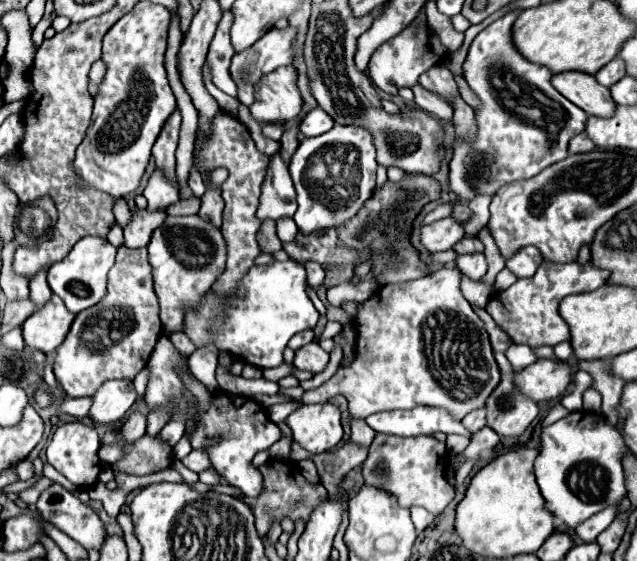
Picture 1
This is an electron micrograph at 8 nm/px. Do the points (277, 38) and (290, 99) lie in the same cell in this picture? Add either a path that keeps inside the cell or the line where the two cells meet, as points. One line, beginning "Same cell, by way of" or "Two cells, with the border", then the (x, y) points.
Two cells, with the border (249, 106), (252, 106), (255, 103), (256, 81), (259, 81), (261, 78), (263, 78), (264, 75), (274, 72), (276, 69), (293, 66)

